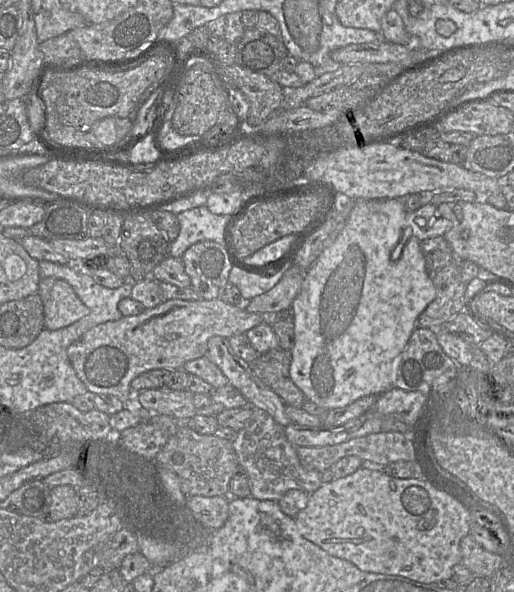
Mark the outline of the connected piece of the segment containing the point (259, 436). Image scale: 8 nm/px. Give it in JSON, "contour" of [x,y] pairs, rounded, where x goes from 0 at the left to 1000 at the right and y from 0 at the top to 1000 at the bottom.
{"contour":[[[494,691],[494,709],[463,728],[453,747],[465,787],[482,801],[488,840],[502,845],[543,846],[566,826],[607,834],[626,818],[626,799],[588,787],[572,755],[558,742],[553,721],[508,691]]]}

